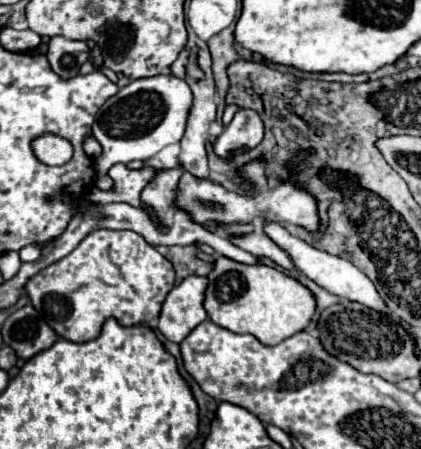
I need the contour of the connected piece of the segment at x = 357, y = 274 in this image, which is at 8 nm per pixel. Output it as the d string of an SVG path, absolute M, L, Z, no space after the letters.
M264 222L264 234L270 236L278 246L282 246L282 248L292 256L292 260L294 260L294 264L298 266L298 270L304 272L304 274L306 274L310 280L314 280L318 286L326 288L328 292L332 292L332 294L336 294L336 296L344 296L344 298L348 298L348 300L352 300L352 302L358 302L358 304L362 304L362 306L366 306L366 308L370 308L370 310L378 310L378 312L390 314L390 312L386 310L386 304L382 302L382 296L378 294L376 286L374 286L374 284L370 282L370 278L366 278L366 274L364 274L360 268L356 268L350 260L346 260L346 258L342 258L342 256L328 254L328 252L318 250L318 248L314 248L312 244L308 244L308 242L304 242L304 240L300 240L300 238L294 238L286 228L282 228L282 226L276 224L276 222Z

